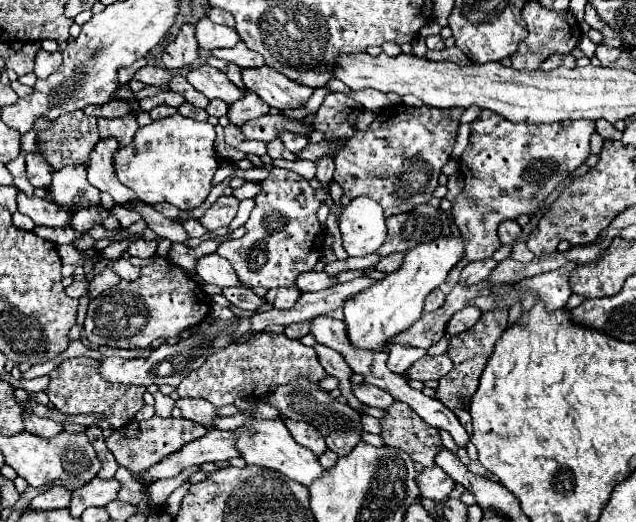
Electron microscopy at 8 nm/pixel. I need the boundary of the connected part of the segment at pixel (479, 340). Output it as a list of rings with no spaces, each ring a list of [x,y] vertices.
[[[493,308],[493,310],[487,310],[487,312],[481,314],[479,322],[477,322],[473,328],[461,332],[461,334],[457,334],[457,336],[453,336],[453,338],[449,340],[447,354],[449,354],[449,358],[451,358],[451,362],[453,362],[453,370],[451,370],[447,376],[443,376],[443,378],[439,380],[439,386],[437,386],[437,390],[435,390],[435,398],[437,398],[439,402],[443,402],[447,408],[451,408],[451,412],[459,418],[459,422],[463,424],[463,428],[465,428],[467,432],[473,432],[471,416],[469,416],[471,396],[473,396],[475,390],[477,390],[479,376],[481,376],[481,372],[483,372],[483,368],[485,368],[485,364],[487,364],[491,352],[493,352],[493,346],[495,346],[497,338],[503,334],[503,330],[505,330],[507,324],[509,324],[509,316],[507,316],[507,314],[509,314],[507,308]]]

